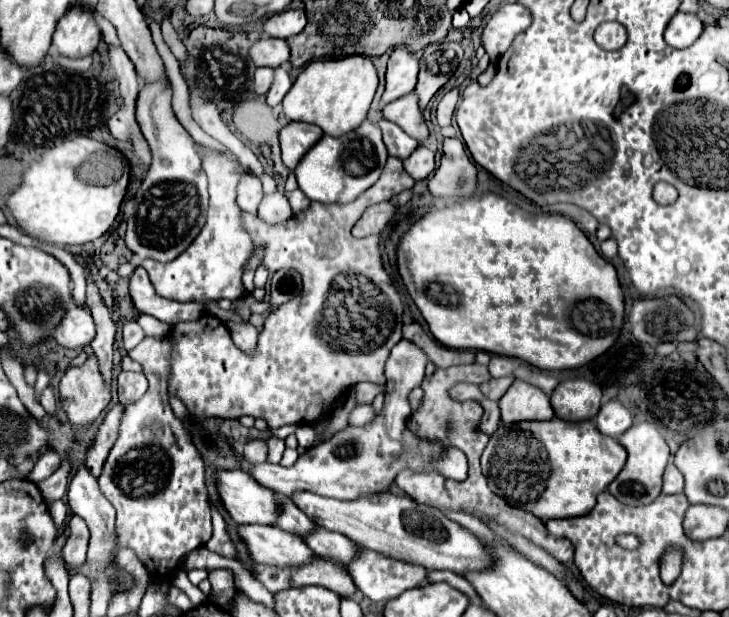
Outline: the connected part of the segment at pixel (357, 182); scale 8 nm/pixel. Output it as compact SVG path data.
M363 120L363 124L349 134L343 134L339 138L323 136L319 144L315 144L311 152L303 156L301 164L295 168L295 176L299 188L305 192L309 200L327 202L327 204L329 202L347 204L377 182L377 178L385 168L387 158L389 154L381 140L377 124L373 124L371 120Z

